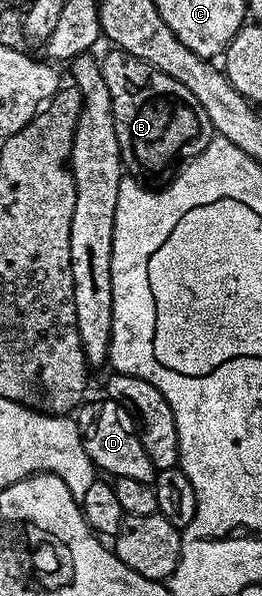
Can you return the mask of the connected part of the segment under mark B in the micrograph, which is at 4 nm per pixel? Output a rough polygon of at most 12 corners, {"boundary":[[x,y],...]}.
{"boundary":[[117,48],[100,61],[122,165],[142,180],[216,134],[180,80]]}

